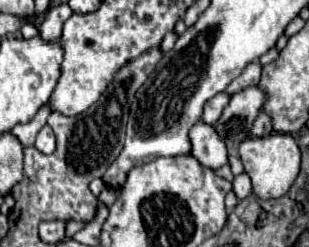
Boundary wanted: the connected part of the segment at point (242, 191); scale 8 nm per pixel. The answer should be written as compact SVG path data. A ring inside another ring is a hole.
M239 174L239 176L235 176L235 180L233 180L233 190L235 190L235 194L237 194L239 200L251 196L251 194L253 194L251 178L249 178L247 174Z

